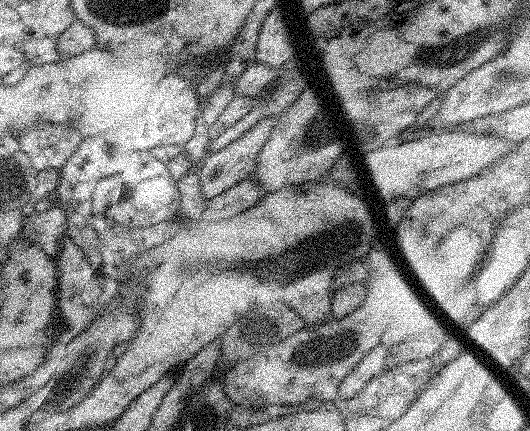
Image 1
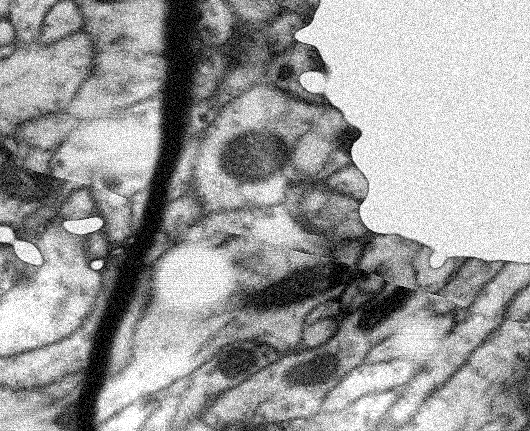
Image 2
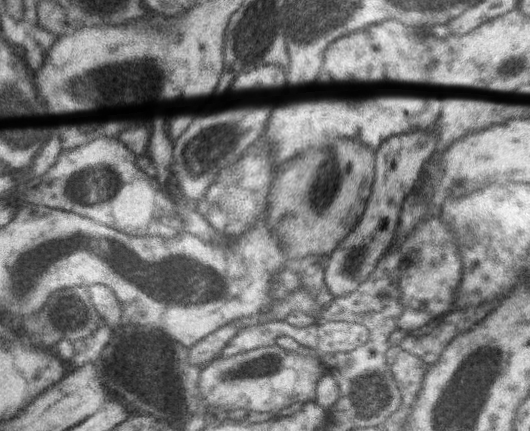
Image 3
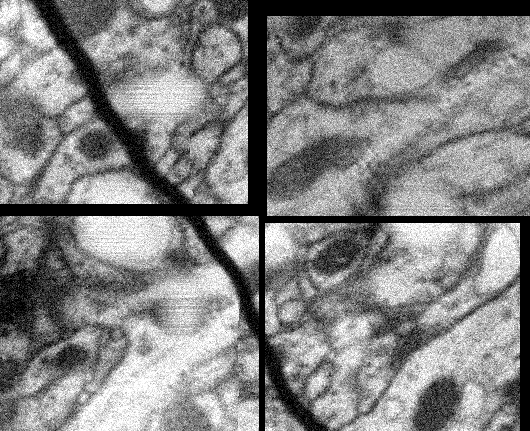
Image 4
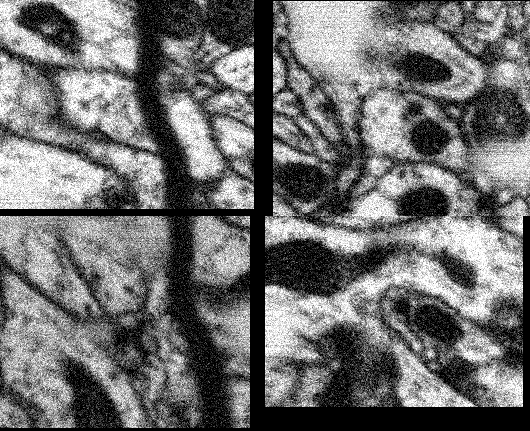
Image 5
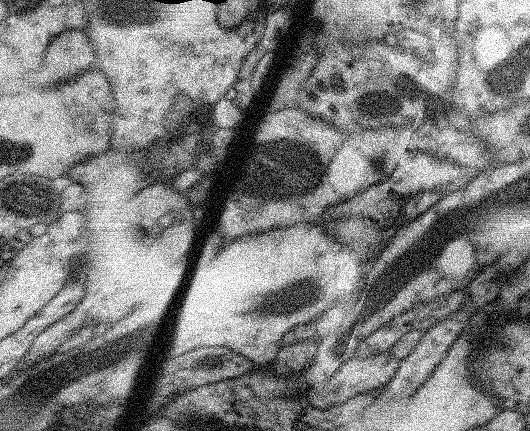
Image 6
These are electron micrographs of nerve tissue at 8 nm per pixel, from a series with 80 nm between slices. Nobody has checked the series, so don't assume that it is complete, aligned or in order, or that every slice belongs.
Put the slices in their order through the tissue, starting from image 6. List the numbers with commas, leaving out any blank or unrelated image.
6, 2, 1, 4, 5, 3

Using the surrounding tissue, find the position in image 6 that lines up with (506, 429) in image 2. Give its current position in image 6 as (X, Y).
(486, 411)

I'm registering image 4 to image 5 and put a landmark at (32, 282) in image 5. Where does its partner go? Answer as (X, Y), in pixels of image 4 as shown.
(511, 278)

